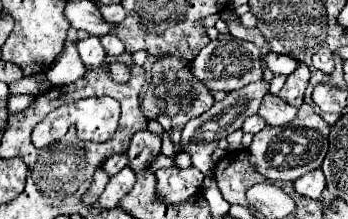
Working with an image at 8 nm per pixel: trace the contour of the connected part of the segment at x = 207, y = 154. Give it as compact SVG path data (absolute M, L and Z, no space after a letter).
M262 79L262 81L256 81L256 83L250 83L250 85L242 87L238 91L230 91L224 101L214 103L206 113L202 113L200 117L196 117L196 119L186 123L186 127L182 131L182 139L180 139L180 151L190 155L192 165L196 169L200 169L204 175L212 175L214 173L212 151L218 147L218 141L224 139L226 135L230 135L232 131L240 129L246 117L258 113L258 107L262 103L262 97L268 93L268 87L270 85Z

